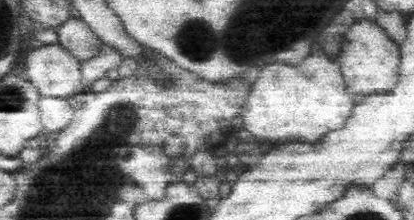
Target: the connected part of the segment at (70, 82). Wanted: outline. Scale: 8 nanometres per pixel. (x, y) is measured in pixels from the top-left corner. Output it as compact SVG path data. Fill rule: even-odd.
M58 43L30 51L25 67L28 82L39 95L67 99L84 91L81 65Z

